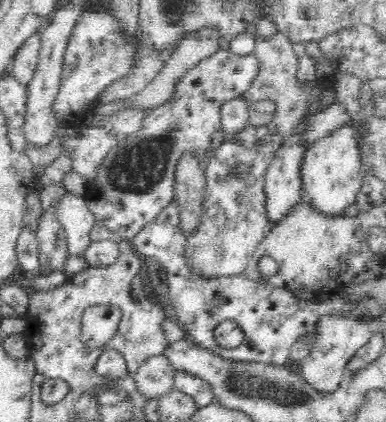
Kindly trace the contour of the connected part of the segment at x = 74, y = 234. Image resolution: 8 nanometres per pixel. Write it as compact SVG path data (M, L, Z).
M67 195L57 205L58 219L64 226L68 242L68 253L84 256L92 243L92 230L96 225L95 217L89 213L87 200L83 196Z

